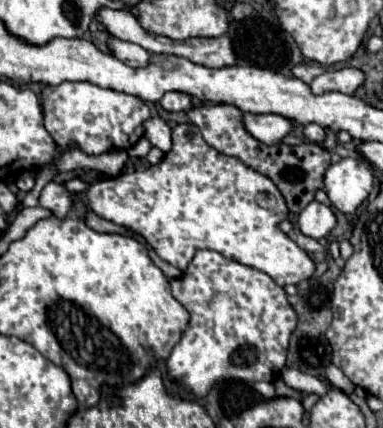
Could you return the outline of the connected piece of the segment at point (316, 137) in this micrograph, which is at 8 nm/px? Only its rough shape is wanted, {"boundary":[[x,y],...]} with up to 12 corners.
{"boundary":[[319,124],[303,128],[307,140],[321,144],[325,140],[325,128]]}

